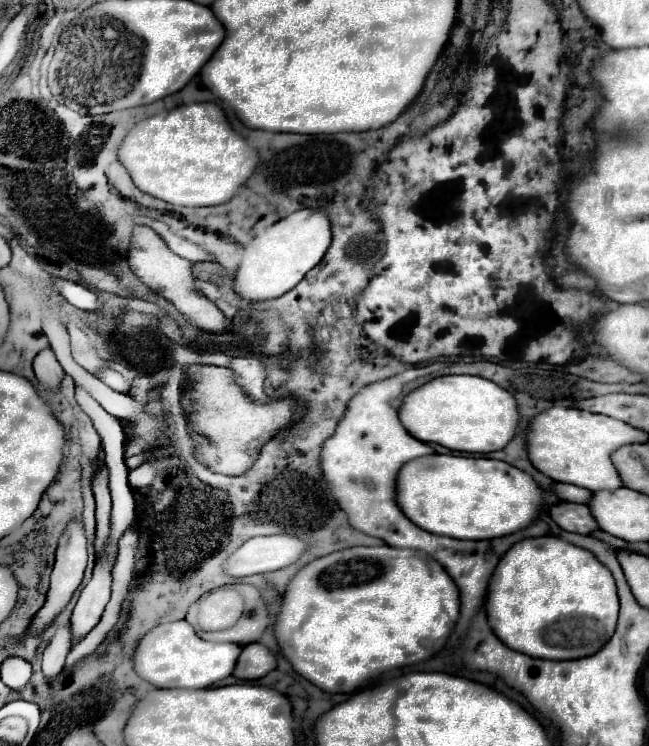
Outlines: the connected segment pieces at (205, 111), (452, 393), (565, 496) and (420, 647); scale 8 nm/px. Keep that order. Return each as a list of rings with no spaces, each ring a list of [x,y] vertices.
[[[205,102],[183,104],[139,122],[123,140],[119,160],[145,194],[177,206],[217,206],[229,202],[255,174],[259,152],[231,128],[221,106]]]
[[[441,376],[423,384],[405,396],[399,418],[417,440],[471,454],[503,450],[515,438],[521,420],[515,396],[481,376]]]
[[[555,484],[555,492],[561,500],[577,502],[577,504],[589,504],[589,500],[593,496],[591,490],[579,488],[579,486],[573,486],[573,484]]]
[[[357,546],[313,560],[289,582],[275,634],[295,672],[325,692],[351,694],[389,670],[425,662],[441,652],[457,624],[459,608],[457,584],[433,558],[393,546]]]

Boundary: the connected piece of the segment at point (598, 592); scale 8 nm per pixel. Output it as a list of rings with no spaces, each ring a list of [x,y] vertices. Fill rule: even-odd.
[[[541,536],[541,538],[527,538],[515,546],[511,546],[511,550],[499,560],[499,568],[495,568],[495,576],[491,580],[491,592],[487,594],[487,616],[489,616],[489,624],[493,628],[493,632],[511,648],[517,652],[523,652],[527,656],[533,658],[543,658],[543,660],[577,660],[577,658],[585,658],[585,656],[593,656],[597,654],[615,634],[617,628],[617,618],[619,618],[619,596],[617,596],[617,586],[613,580],[613,574],[607,566],[603,566],[589,550],[573,546],[557,536]]]

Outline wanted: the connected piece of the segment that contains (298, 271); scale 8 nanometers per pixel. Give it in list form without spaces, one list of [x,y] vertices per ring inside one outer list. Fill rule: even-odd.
[[[315,208],[297,210],[277,224],[263,230],[245,248],[243,260],[235,274],[235,292],[249,300],[269,300],[289,292],[303,276],[315,268],[331,246],[331,220],[329,214]]]

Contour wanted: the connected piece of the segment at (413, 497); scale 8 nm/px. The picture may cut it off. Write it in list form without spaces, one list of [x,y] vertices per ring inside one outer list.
[[[431,454],[399,472],[399,508],[419,528],[459,540],[493,540],[531,526],[545,508],[541,486],[531,474],[491,458]]]

